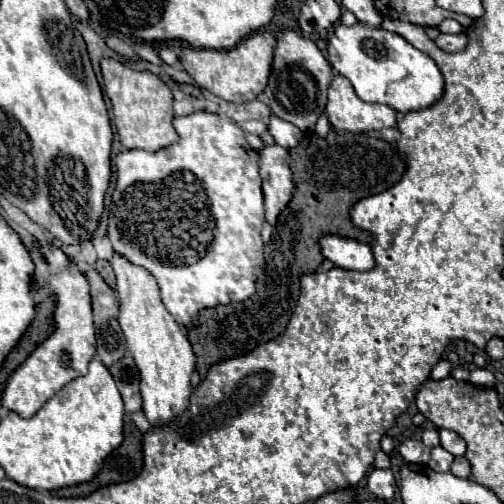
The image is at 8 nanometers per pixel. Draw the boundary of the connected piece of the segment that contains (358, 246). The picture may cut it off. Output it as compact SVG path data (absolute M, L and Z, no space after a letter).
M324 236L320 240L320 246L322 246L324 258L332 260L340 268L366 272L376 266L372 248L364 242L342 238L342 236Z

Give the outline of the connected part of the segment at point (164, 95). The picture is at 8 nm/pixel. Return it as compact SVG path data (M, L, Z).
M104 58L100 62L100 68L102 68L106 96L110 98L112 104L114 126L120 134L122 146L140 148L146 152L158 152L160 148L166 148L178 140L178 134L172 126L174 118L172 92L158 76L154 76L152 72L132 70L126 64L112 58Z

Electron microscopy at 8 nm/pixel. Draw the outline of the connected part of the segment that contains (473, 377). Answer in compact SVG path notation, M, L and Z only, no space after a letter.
M471 371L469 382L479 387L496 385L496 379L490 371Z

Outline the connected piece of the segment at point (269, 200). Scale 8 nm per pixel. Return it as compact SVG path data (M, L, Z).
M266 146L260 150L260 176L264 190L266 222L276 226L278 216L294 196L294 180L288 166L288 150L282 146Z

